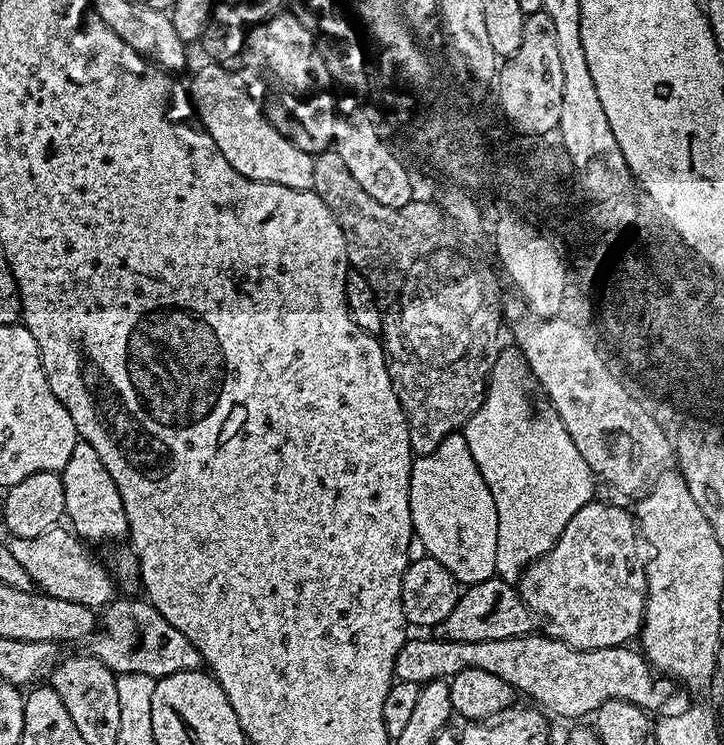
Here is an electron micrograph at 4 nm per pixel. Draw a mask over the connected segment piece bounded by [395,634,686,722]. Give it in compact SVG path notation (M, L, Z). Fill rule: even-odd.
M543 634L501 638L498 641L468 642L433 639L405 639L402 650L398 650L396 655L396 680L421 685L435 680L449 681L454 674L462 674L462 670L487 670L490 674L495 674L497 678L502 678L502 682L506 682L517 693L525 692L532 699L529 701L535 702L545 713L551 714L553 717L555 717L554 715L561 716L564 720L572 720L568 722L591 717L598 710L598 706L602 706L602 702L611 700L626 700L631 704L637 704L639 708L649 714L655 714L655 712L660 712L656 714L675 714L684 711L686 707L686 701L684 701L683 694L679 692L681 689L678 687L677 681L658 674L656 669L649 664L648 659L644 657L643 651L632 646L582 650L581 648L571 648L566 642Z

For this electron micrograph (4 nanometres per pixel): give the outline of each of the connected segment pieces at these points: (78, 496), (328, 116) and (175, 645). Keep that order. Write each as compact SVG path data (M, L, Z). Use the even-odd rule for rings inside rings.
M77 439L70 459L66 461L64 471L59 475L65 487L64 515L71 531L81 541L88 542L91 536L128 536L128 519L122 506L122 498L118 494L118 486L114 486L110 470L102 466L102 458L98 458L98 453L94 451L94 446L90 446L90 442Z
M277 14L262 24L257 24L249 31L248 41L244 43L242 61L244 60L244 72L242 79L248 88L248 93L255 100L259 100L268 121L277 128L294 146L310 153L326 152L332 148L334 138L334 122L336 121L336 100L327 92L330 77L324 60L320 57L320 51L312 36L290 14Z
M144 598L120 599L113 599L103 609L98 620L99 628L90 648L91 655L97 656L110 671L117 674L150 674L159 678L179 672L195 672L201 667L200 652L194 642L190 642L190 638L186 638L182 630L174 630L174 626L170 626L170 622L162 618L153 604L149 604Z

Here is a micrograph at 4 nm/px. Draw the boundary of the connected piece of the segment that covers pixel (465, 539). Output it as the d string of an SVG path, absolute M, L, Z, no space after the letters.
M463 433L448 435L437 450L413 461L410 510L413 533L422 539L428 555L446 566L461 585L469 586L495 577L497 506Z

